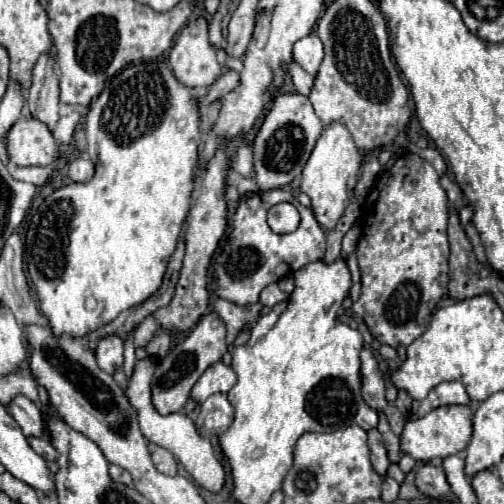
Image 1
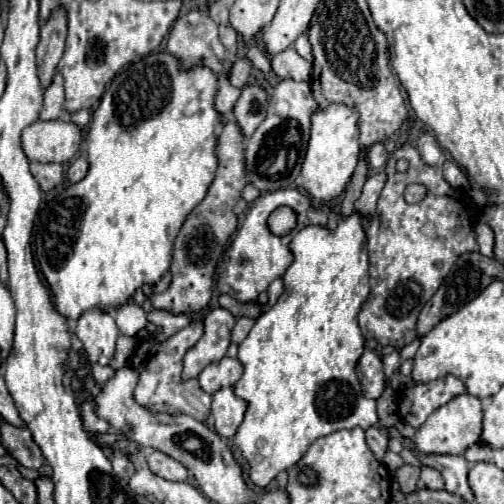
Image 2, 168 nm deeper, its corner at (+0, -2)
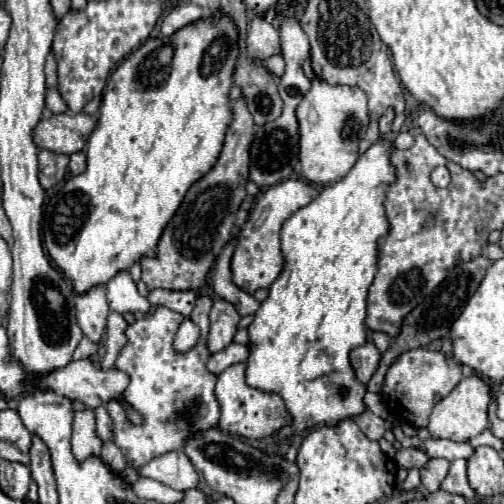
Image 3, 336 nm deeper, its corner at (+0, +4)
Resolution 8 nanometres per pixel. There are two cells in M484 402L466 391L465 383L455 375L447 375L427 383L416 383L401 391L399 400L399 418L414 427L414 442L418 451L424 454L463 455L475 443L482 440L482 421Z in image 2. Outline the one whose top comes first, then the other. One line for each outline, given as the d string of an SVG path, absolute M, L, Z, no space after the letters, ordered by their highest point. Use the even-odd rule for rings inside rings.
M447 375L427 383L416 383L401 391L399 418L415 430L422 427L429 415L451 399L466 391L465 383L455 375Z
M464 391L433 411L422 427L418 427L414 442L418 451L424 454L463 455L475 443L482 440L482 421L484 416L484 402L478 397Z

